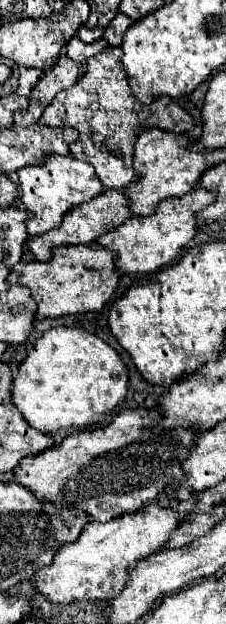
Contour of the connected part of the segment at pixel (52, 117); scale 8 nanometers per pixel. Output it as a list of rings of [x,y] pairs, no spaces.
[[[108,46],[104,52],[88,58],[86,64],[86,74],[72,88],[60,92],[54,102],[46,106],[42,120],[48,126],[76,128],[80,132],[80,138],[70,146],[70,154],[78,160],[90,162],[96,168],[96,176],[106,188],[124,190],[128,184],[136,182],[136,170],[132,168],[136,134],[148,128],[162,128],[166,132],[184,134],[194,128],[194,120],[168,96],[158,98],[148,106],[138,102],[128,86],[120,48]]]

